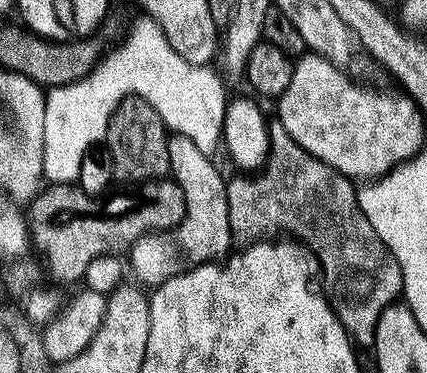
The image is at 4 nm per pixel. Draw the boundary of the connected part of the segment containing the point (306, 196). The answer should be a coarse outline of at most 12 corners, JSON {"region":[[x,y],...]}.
{"region":[[269,122],[229,178],[233,244],[291,237],[348,338],[376,342],[402,269],[357,184]]}

